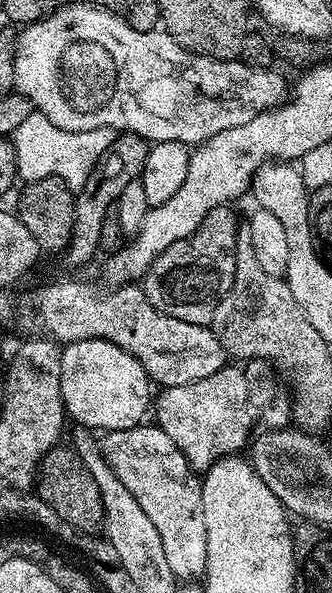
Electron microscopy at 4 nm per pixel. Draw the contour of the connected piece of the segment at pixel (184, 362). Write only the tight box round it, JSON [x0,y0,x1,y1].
[25,279,226,389]

